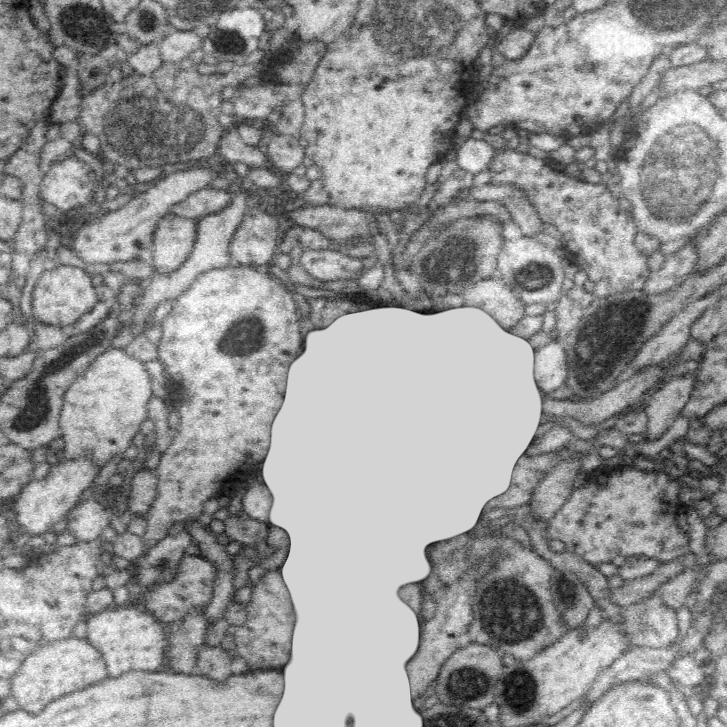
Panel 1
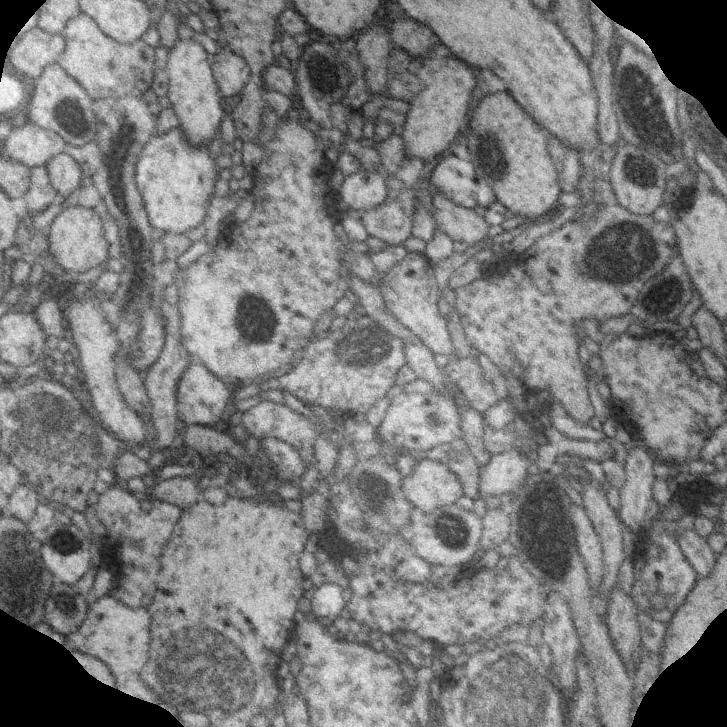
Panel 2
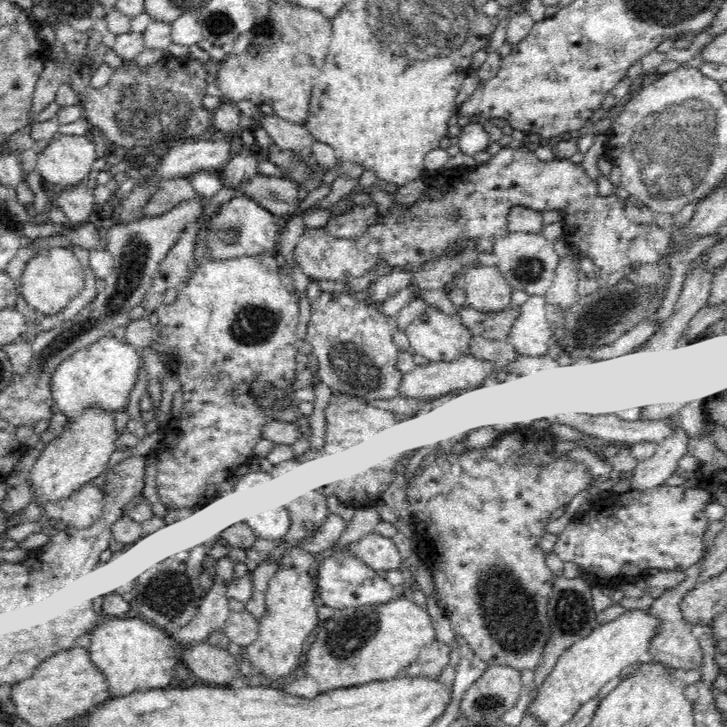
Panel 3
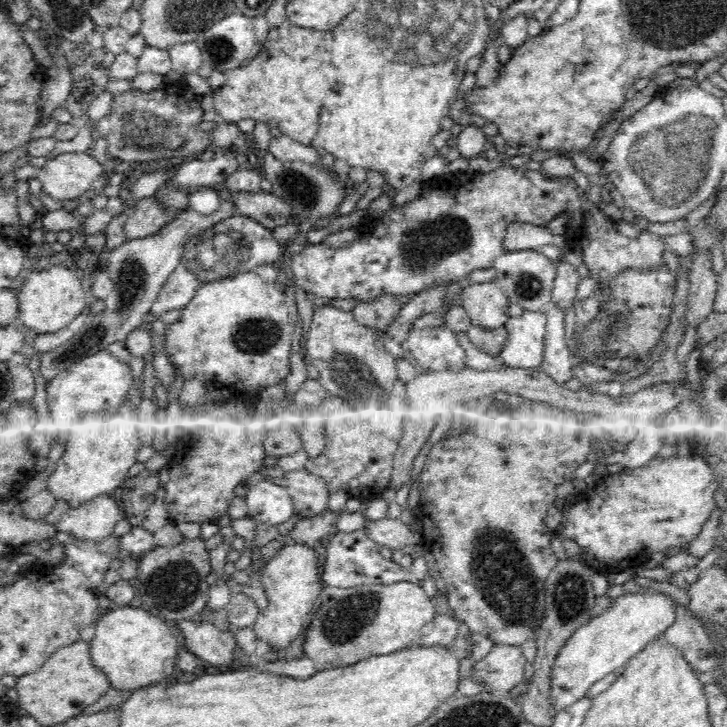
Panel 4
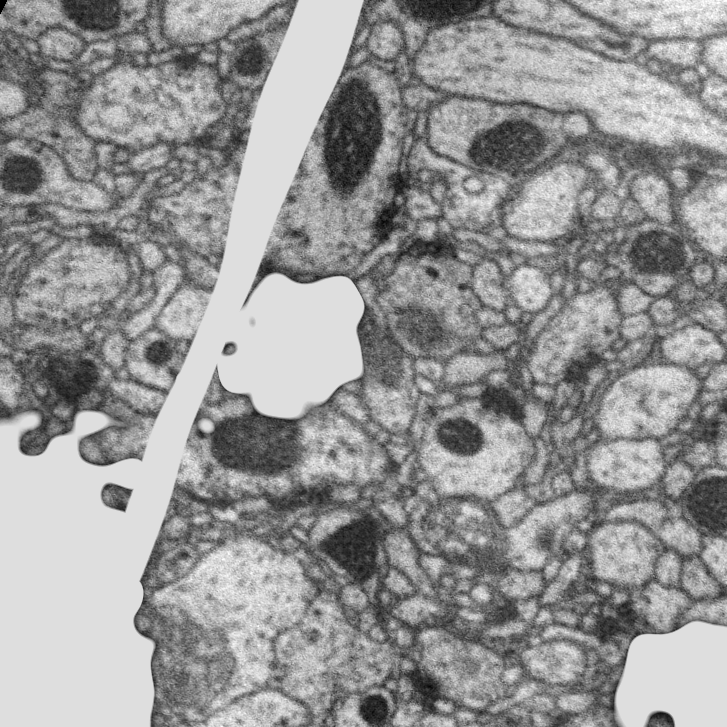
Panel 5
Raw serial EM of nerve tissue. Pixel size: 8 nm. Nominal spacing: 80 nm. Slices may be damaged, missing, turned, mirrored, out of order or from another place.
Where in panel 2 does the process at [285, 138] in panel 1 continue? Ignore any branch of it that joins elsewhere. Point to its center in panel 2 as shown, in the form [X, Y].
[184, 491]

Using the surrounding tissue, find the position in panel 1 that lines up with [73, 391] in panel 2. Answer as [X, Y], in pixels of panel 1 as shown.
[145, 171]

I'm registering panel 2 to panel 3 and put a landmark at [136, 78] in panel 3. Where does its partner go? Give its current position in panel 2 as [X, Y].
[28, 448]

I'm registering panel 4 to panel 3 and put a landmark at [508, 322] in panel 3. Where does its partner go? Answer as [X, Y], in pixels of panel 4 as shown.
[507, 339]

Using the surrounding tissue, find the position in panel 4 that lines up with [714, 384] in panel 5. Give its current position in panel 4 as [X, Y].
[50, 493]

